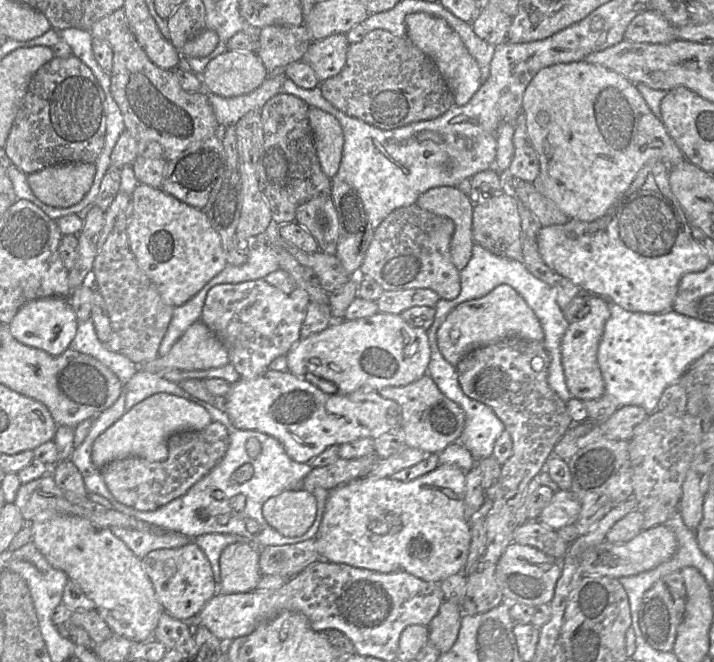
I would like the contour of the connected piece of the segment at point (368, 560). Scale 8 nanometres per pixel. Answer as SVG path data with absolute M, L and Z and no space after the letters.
M453 465L437 468L412 481L402 482L391 477L359 478L329 491L318 532L314 537L322 560L379 573L403 570L423 581L441 583L463 571L470 550L470 522L465 517L464 497L466 473Z

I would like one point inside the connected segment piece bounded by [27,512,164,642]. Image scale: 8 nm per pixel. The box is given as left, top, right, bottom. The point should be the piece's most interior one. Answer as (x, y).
(109, 573)

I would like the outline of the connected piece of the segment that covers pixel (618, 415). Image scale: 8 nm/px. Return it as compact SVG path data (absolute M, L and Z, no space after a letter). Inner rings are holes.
M625 405L619 407L606 420L599 422L602 435L610 440L628 441L634 428L640 424L649 414L640 406Z

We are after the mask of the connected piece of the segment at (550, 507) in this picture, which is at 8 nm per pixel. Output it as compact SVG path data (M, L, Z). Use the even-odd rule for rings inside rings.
M569 490L554 492L550 503L542 510L538 521L558 530L574 524L580 514L581 505L576 495Z

